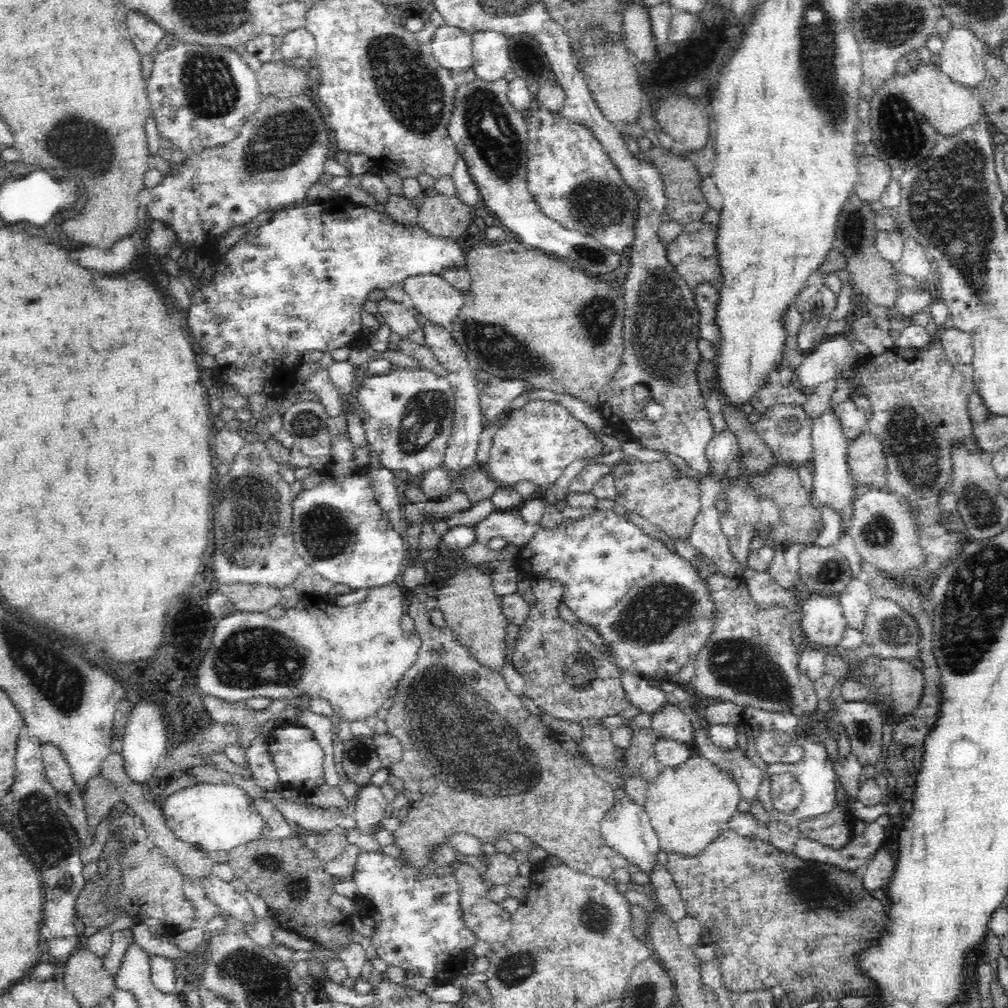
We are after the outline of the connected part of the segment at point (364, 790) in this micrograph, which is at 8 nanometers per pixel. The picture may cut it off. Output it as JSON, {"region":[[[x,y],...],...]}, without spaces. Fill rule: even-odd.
{"region":[[[367,782],[359,788],[354,796],[356,801],[355,816],[357,827],[363,834],[371,834],[373,828],[380,823],[388,805],[380,787]]]}

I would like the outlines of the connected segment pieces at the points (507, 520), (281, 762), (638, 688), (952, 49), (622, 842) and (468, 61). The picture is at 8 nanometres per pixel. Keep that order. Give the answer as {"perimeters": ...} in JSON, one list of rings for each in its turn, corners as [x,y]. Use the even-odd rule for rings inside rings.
{"perimeters":[[[[495,510],[476,524],[476,542],[487,545],[494,538],[501,537],[516,548],[522,548],[531,542],[541,522],[527,522],[520,514]]],[[[278,722],[278,726],[268,734],[268,750],[280,783],[284,782],[306,796],[326,784],[324,782],[325,754],[318,739],[309,728],[290,722]]],[[[622,669],[620,678],[626,693],[629,694],[632,706],[637,706],[640,711],[654,713],[666,704],[674,704],[671,695],[666,695],[666,692],[660,687],[649,686],[638,673],[630,669]]],[[[950,28],[945,36],[943,49],[936,58],[939,69],[955,83],[975,88],[985,77],[985,56],[990,46],[980,41],[968,28]]],[[[626,794],[614,801],[614,804],[602,815],[599,823],[606,846],[610,846],[628,861],[629,866],[633,866],[640,872],[648,875],[654,872],[654,868],[659,864],[658,852],[661,846],[644,804],[636,802],[634,798]]],[[[445,24],[437,28],[427,50],[439,66],[461,77],[468,68],[473,67],[472,44],[472,38],[466,32]]]]}

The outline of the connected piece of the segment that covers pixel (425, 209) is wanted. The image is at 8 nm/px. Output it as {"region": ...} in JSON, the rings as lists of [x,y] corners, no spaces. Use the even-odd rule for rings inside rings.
{"region":[[[458,193],[452,196],[432,196],[423,198],[418,210],[418,225],[428,229],[430,234],[442,235],[459,241],[466,236],[466,226],[474,218],[472,205],[464,203]]]}

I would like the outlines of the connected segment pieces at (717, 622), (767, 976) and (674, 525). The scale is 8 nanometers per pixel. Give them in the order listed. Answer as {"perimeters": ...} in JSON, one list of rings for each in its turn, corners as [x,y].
{"perimeters":[[[[715,574],[706,579],[706,583],[713,600],[714,630],[695,656],[695,675],[681,687],[707,696],[713,702],[732,701],[738,704],[739,709],[752,705],[771,711],[790,711],[799,717],[816,712],[819,698],[813,688],[813,680],[799,669],[798,653],[794,650],[790,633],[792,623],[797,619],[794,609],[758,609],[741,577],[726,578]]],[[[727,829],[719,833],[696,858],[682,856],[681,854],[668,854],[665,866],[668,872],[674,877],[674,881],[677,882],[676,886],[678,886],[678,890],[685,904],[685,909],[687,910],[686,916],[697,918],[702,923],[702,930],[706,930],[706,938],[710,938],[710,946],[716,947],[715,958],[721,965],[721,978],[723,984],[729,990],[736,993],[744,993],[780,986],[787,995],[794,994],[794,998],[800,1000],[796,1004],[802,1005],[813,997],[822,1003],[829,999],[838,1001],[842,998],[852,996],[881,994],[879,984],[870,976],[864,974],[859,959],[862,954],[869,950],[870,946],[873,946],[874,942],[875,944],[880,944],[882,936],[886,932],[886,926],[890,922],[890,917],[888,917],[888,913],[884,910],[884,906],[880,900],[874,898],[864,886],[861,870],[847,871],[836,865],[800,858],[793,852],[784,853],[777,846],[772,845],[769,840],[762,841],[762,839],[756,838],[755,836],[740,836],[732,829]]],[[[625,458],[611,466],[612,477],[616,484],[617,496],[615,503],[623,506],[628,513],[640,515],[658,527],[661,532],[674,540],[689,540],[694,530],[696,518],[701,512],[701,487],[698,481],[688,478],[672,463],[672,461],[656,460],[656,462],[642,462],[638,458]]]]}

